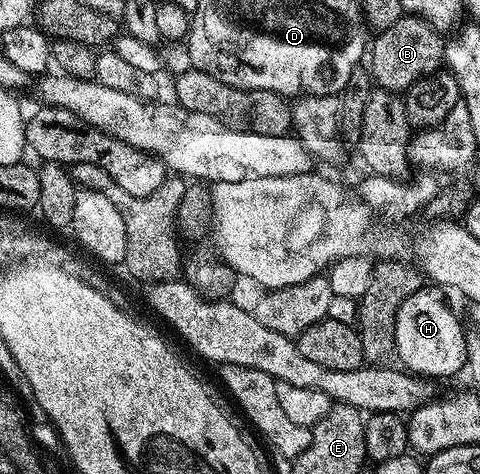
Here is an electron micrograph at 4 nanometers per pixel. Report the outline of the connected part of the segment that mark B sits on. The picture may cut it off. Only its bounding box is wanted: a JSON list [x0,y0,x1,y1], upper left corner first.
[368,16,446,92]

